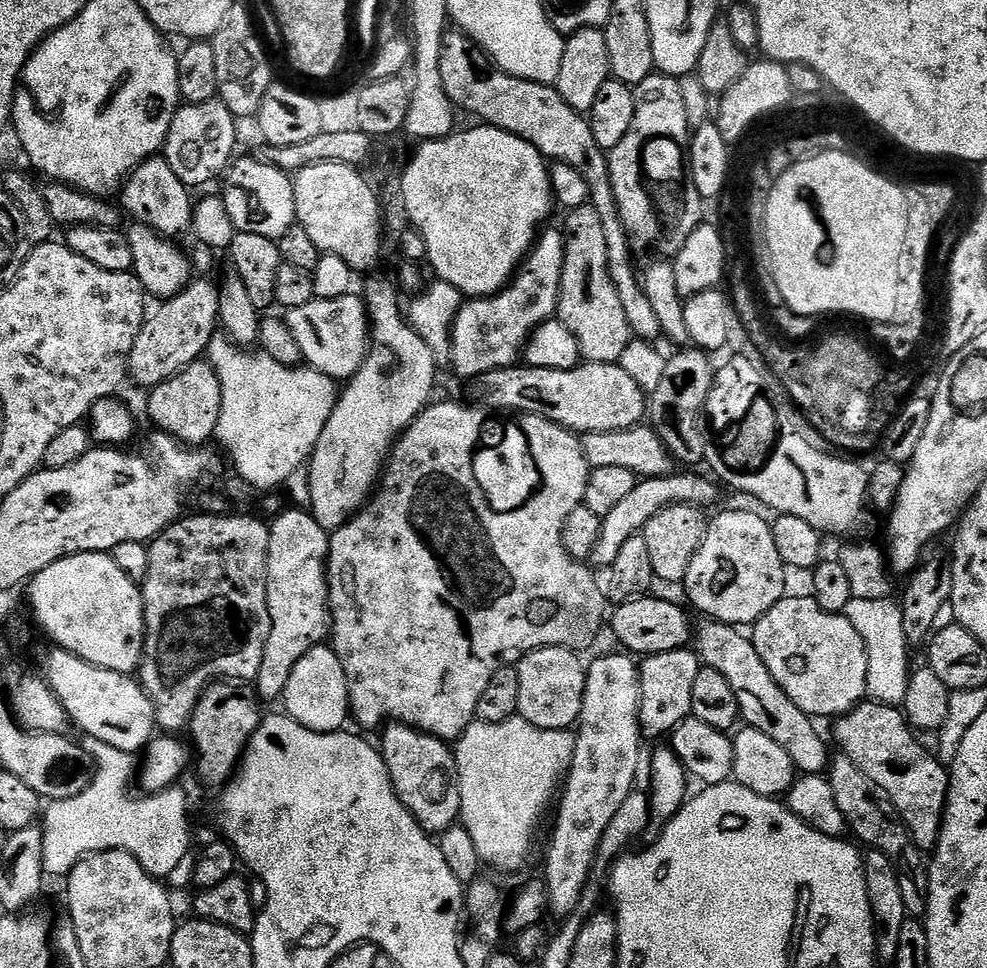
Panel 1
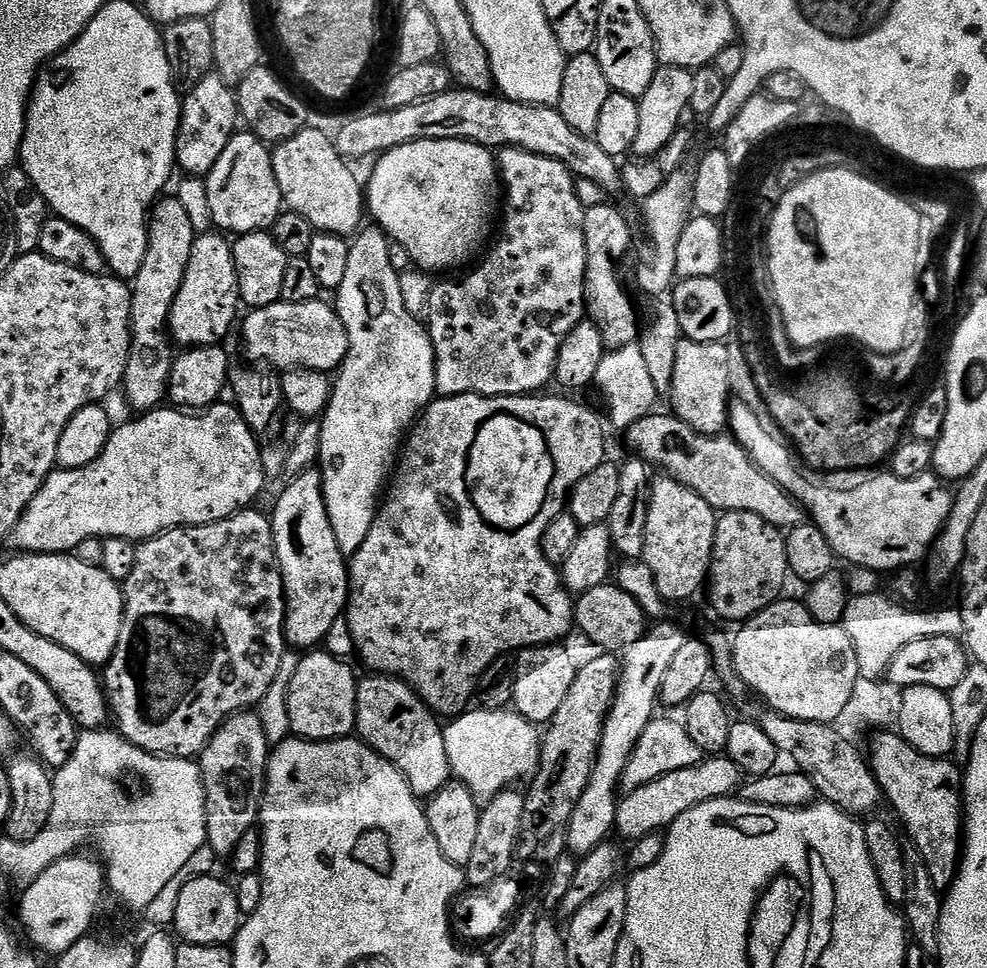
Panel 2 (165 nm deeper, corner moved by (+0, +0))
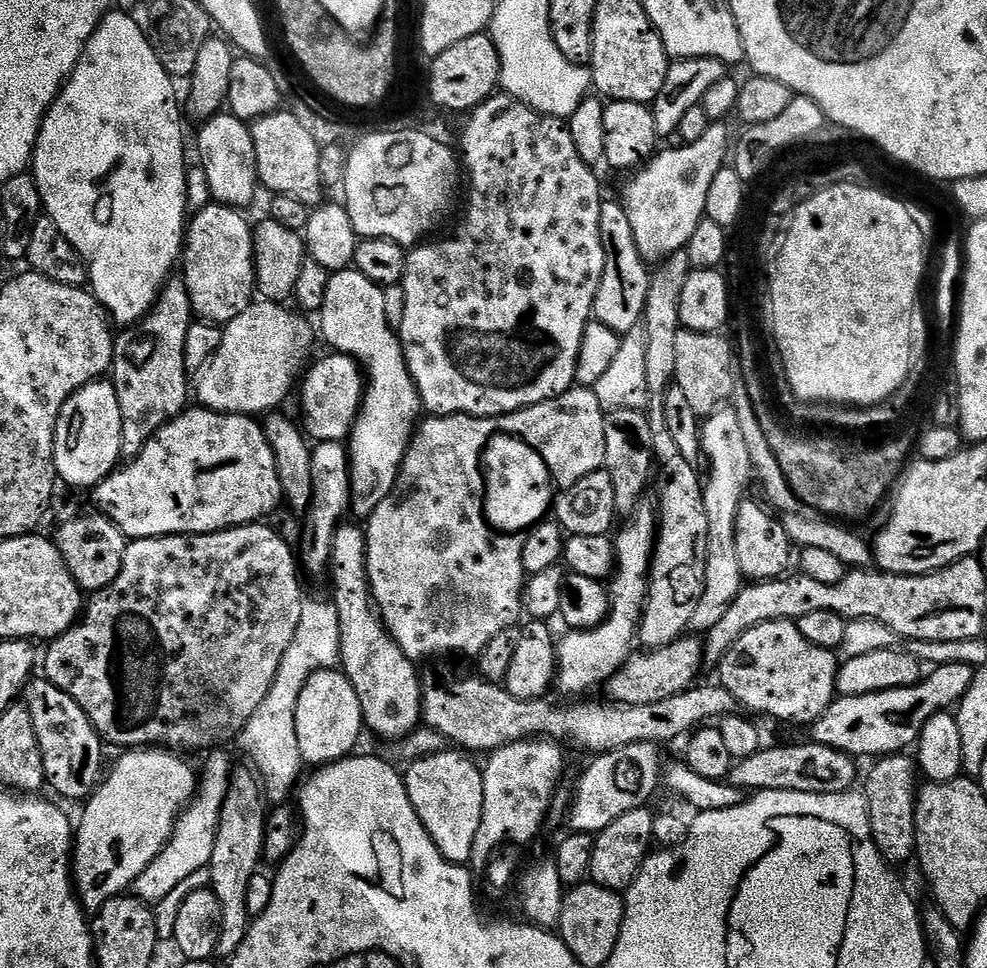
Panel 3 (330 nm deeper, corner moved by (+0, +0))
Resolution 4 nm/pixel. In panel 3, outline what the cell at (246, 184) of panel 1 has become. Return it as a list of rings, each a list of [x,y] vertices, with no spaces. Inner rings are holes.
[[[217,114],[203,121],[200,128],[199,167],[204,168],[212,191],[212,200],[228,204],[232,208],[247,209],[247,204],[256,196],[258,177],[256,155],[251,127],[231,114]]]

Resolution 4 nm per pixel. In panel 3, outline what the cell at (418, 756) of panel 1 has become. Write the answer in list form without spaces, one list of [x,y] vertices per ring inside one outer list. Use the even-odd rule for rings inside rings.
[[[344,522],[337,527],[332,543],[332,557],[328,563],[328,572],[332,576],[332,596],[330,602],[338,610],[338,634],[340,635],[340,662],[344,676],[354,686],[358,694],[358,706],[362,706],[364,727],[370,733],[381,736],[387,742],[399,742],[411,732],[421,727],[424,711],[422,710],[422,690],[420,689],[421,673],[416,673],[417,665],[390,638],[386,626],[380,621],[380,609],[372,598],[372,587],[368,585],[366,558],[368,547],[364,537],[365,529],[356,524]]]

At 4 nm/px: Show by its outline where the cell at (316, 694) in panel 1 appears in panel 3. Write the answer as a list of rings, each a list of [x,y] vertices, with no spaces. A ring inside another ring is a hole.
[[[323,668],[310,674],[298,694],[294,721],[301,758],[308,766],[335,764],[337,760],[353,755],[357,751],[360,732],[365,731],[358,694],[354,694],[354,686],[350,686],[343,671],[336,668]]]

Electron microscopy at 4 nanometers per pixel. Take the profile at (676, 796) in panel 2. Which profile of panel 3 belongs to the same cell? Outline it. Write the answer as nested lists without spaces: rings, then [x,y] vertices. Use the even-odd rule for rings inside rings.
[[[807,743],[788,744],[785,748],[761,747],[760,751],[750,754],[750,758],[733,763],[727,783],[744,789],[748,794],[766,790],[794,790],[802,794],[842,794],[857,787],[857,761],[853,757],[830,746]]]

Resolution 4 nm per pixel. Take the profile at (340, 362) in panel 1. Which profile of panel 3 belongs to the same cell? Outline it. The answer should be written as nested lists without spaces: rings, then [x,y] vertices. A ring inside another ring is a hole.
[[[254,302],[249,308],[242,310],[238,318],[223,325],[222,346],[218,346],[214,358],[210,358],[210,362],[206,362],[206,366],[202,366],[194,374],[194,400],[199,407],[208,408],[211,412],[260,418],[265,414],[275,413],[279,409],[276,407],[291,392],[293,395],[294,385],[301,379],[309,363],[308,355],[318,336],[313,325],[311,328],[299,311],[289,308],[276,302]]]

